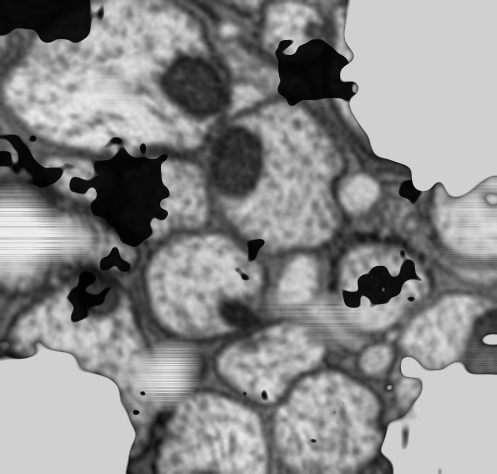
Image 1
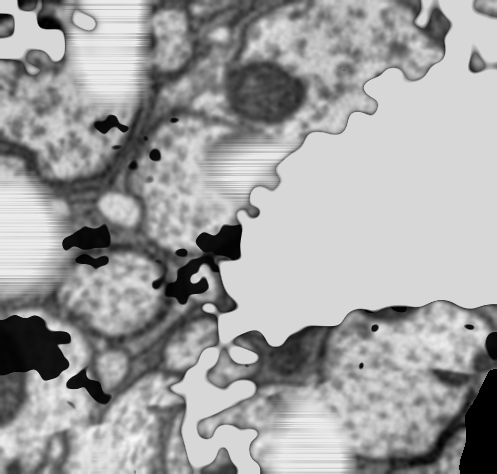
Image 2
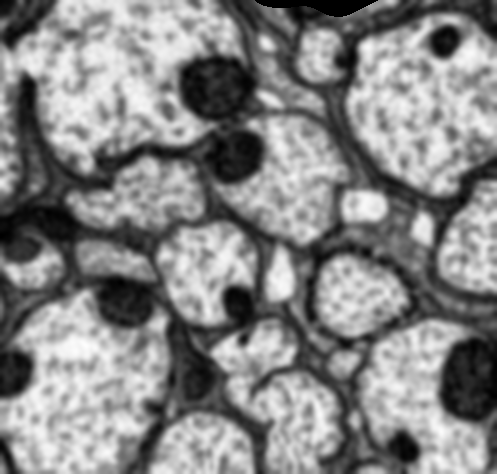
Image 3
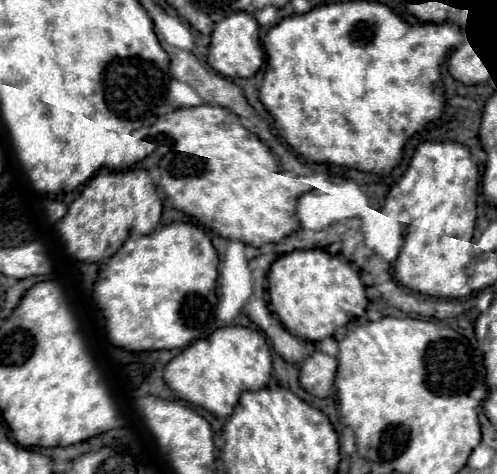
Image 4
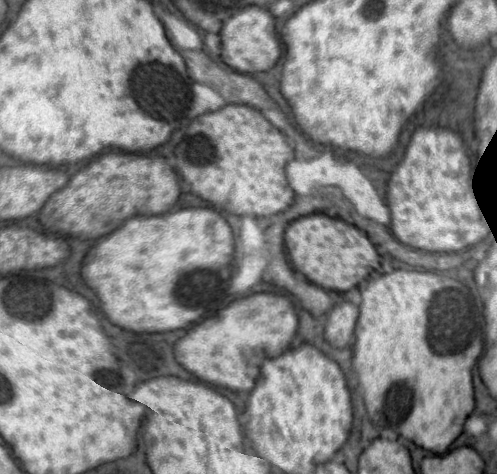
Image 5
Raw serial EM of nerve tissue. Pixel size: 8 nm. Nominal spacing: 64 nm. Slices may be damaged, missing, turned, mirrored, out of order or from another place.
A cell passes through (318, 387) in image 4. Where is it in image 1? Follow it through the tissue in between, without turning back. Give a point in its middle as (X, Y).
(375, 360)

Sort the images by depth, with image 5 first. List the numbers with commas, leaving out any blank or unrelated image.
5, 4, 3, 2, 1

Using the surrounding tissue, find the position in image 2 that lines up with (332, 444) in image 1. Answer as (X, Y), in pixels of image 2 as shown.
(104, 466)

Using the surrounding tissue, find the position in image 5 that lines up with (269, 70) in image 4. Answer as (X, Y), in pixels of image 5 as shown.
(289, 60)

